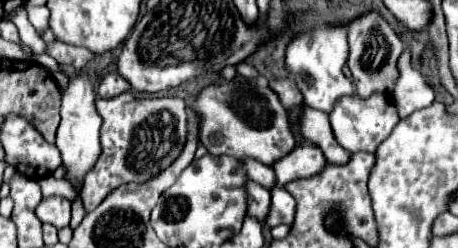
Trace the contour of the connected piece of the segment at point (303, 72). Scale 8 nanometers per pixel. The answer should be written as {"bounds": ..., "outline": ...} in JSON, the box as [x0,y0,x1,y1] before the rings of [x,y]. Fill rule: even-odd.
{"bounds":[286,24,354,114],"outline":[[[320,24],[308,34],[294,38],[286,50],[286,66],[304,94],[306,106],[330,114],[342,96],[354,94],[354,84],[344,76],[342,68],[348,60],[348,38],[344,26]]]}

